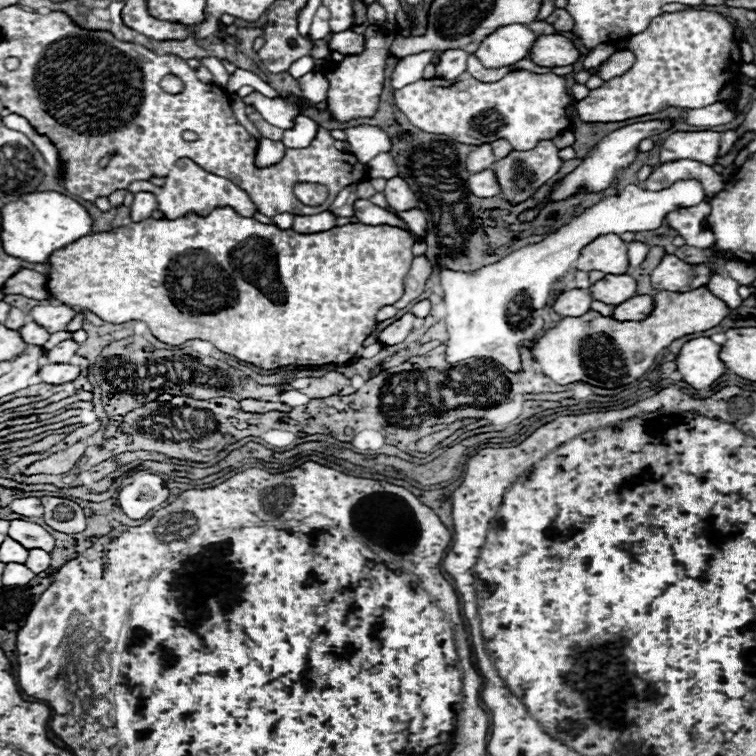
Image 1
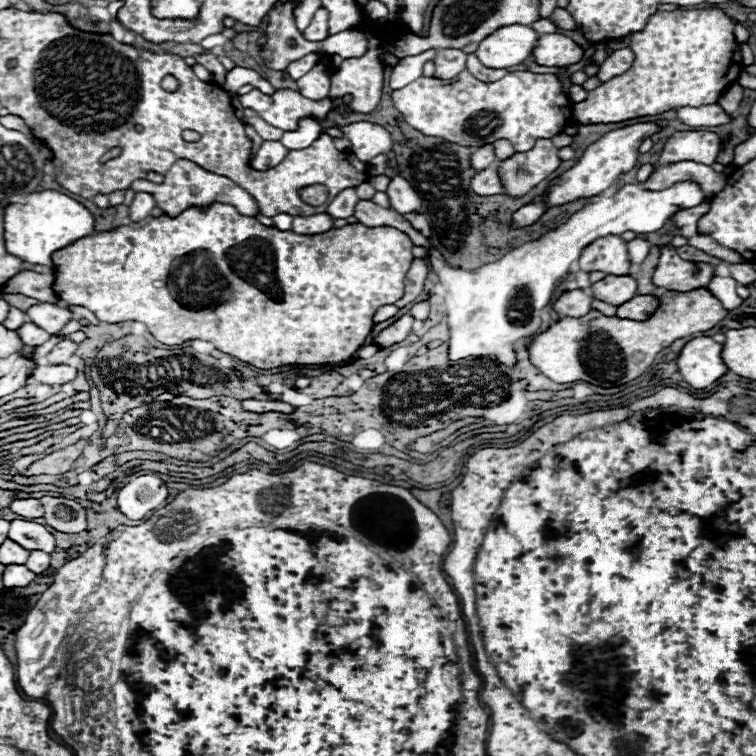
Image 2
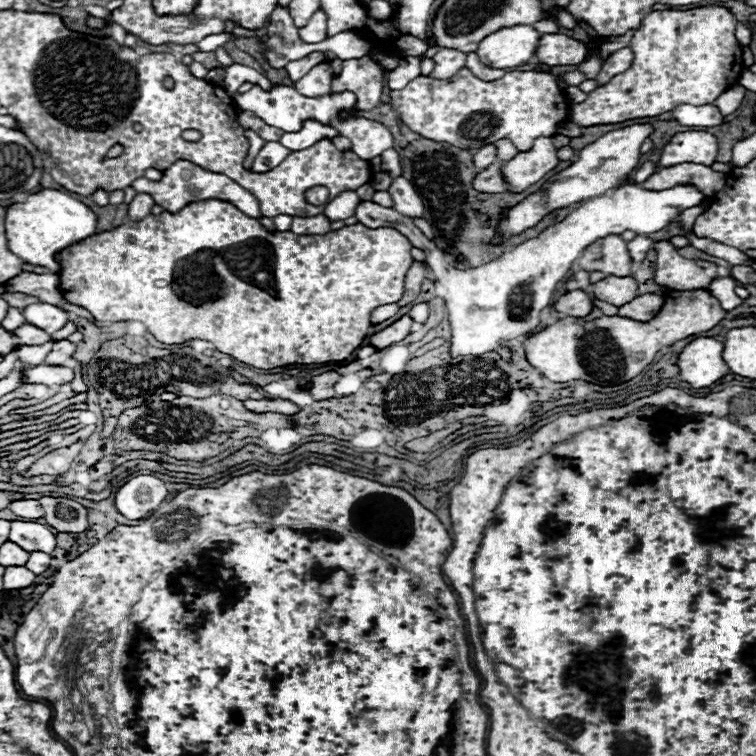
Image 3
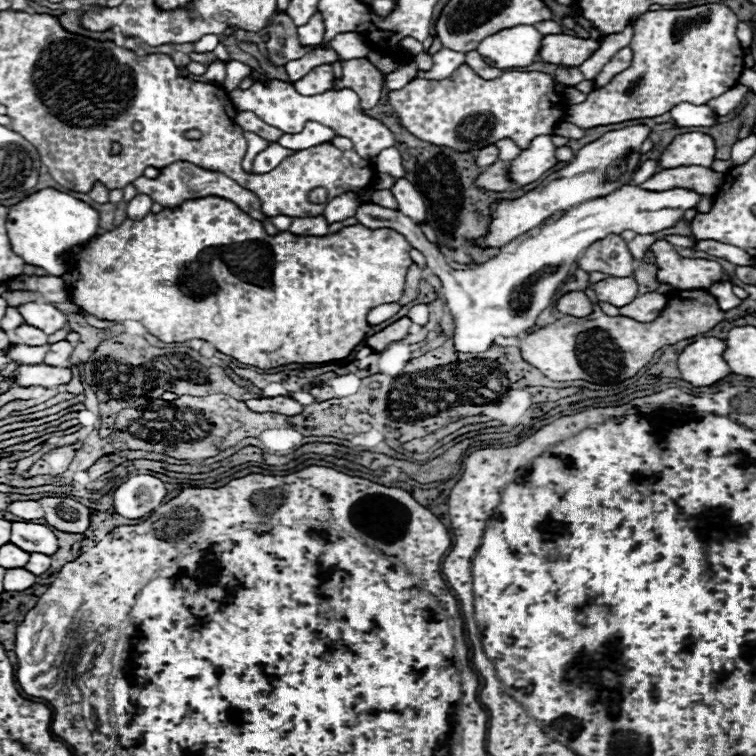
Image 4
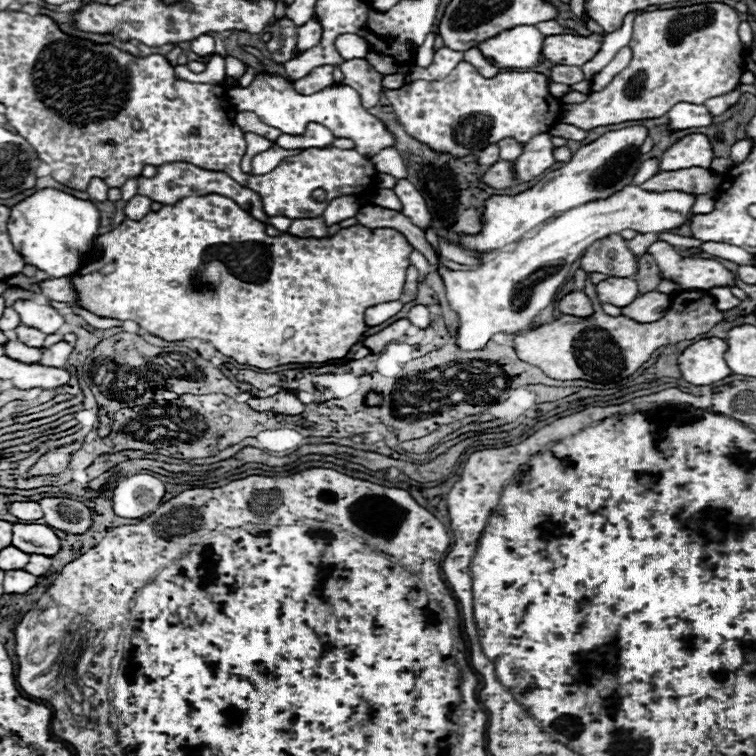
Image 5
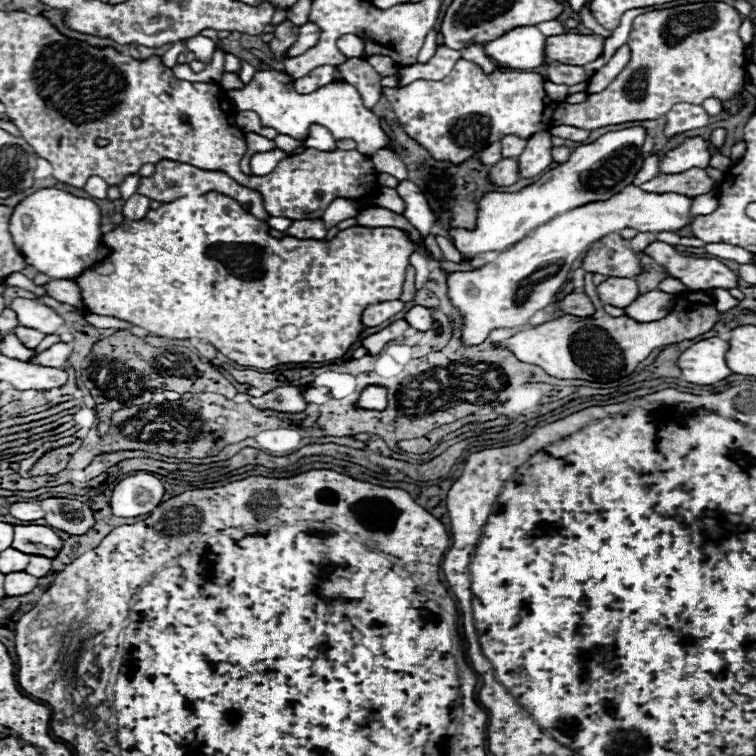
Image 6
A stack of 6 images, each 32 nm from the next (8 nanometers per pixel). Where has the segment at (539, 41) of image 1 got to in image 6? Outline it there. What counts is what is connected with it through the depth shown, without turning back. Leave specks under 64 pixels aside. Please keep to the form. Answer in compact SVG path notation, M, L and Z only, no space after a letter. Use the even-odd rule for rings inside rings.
M560 34L560 36L550 36L546 40L546 58L562 62L562 64L572 64L572 66L586 66L594 62L604 46L604 38L596 34Z

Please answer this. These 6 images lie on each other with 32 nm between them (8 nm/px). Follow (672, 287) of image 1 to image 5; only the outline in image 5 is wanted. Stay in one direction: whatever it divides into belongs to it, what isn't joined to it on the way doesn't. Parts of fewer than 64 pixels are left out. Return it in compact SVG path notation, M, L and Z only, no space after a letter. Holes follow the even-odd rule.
M662 240L648 248L648 254L656 260L664 280L678 282L684 290L710 290L714 286L734 286L736 276L724 268L718 260L684 258L678 250Z

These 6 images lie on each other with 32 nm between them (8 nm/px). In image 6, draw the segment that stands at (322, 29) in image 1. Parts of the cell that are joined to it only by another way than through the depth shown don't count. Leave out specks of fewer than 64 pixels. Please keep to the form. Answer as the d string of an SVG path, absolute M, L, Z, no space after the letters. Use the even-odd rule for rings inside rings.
M314 24L300 26L296 42L288 48L288 56L296 56L296 54L302 54L304 50L310 50L318 42L318 38L320 38L320 30Z

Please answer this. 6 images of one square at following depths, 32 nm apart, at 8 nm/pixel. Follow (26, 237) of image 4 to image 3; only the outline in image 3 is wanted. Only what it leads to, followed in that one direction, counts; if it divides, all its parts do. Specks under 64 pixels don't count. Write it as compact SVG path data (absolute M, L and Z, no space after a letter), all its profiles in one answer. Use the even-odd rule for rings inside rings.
M52 188L30 194L26 202L12 204L6 210L8 210L6 212L8 248L24 262L34 266L44 266L52 274L60 274L62 270L62 266L54 258L58 252L96 234L96 222L98 222L96 214L80 200Z

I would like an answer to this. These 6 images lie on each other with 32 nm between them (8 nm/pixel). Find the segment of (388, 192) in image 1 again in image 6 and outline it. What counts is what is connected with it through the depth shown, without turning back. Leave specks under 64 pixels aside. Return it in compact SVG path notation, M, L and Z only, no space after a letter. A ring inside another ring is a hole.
M402 180L396 186L396 192L400 194L400 198L406 204L404 216L408 218L408 222L420 232L422 240L430 234L430 228L436 222L436 214L432 212L426 196L420 192L420 188L416 184L412 184L410 180Z

